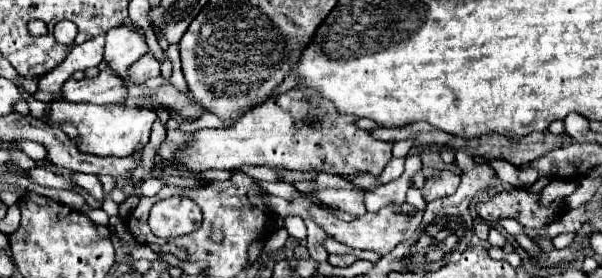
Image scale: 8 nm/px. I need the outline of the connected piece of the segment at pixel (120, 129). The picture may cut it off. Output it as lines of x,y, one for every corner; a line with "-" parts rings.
54,101
50,125
58,127
60,121
70,121
78,127
80,141
78,149
82,153
96,153
102,157
128,157
138,149
146,147
154,121
158,119
154,109
136,107
136,105
88,105
88,103
70,103

